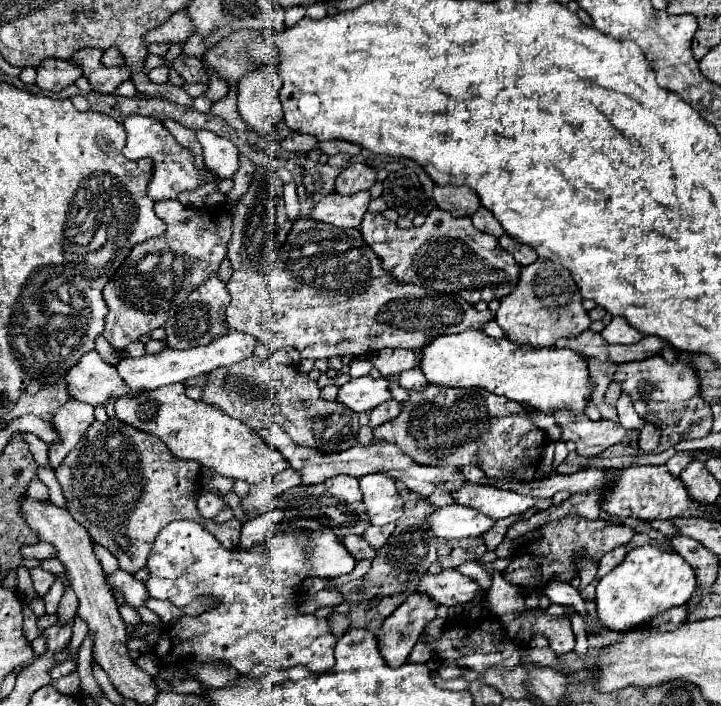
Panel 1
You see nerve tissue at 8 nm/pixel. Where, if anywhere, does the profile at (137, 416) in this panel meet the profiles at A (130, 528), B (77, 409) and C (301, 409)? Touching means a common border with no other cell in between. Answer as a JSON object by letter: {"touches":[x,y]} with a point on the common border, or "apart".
{"A":{"touches":[161,440]},"B":"apart","C":{"touches":[227,414]}}

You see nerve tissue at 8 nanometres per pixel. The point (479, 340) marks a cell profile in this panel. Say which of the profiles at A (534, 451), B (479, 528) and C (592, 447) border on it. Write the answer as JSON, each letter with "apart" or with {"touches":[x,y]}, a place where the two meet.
{"A":{"touches":[477,387]},"B":"apart","C":{"touches":[568,410]}}

